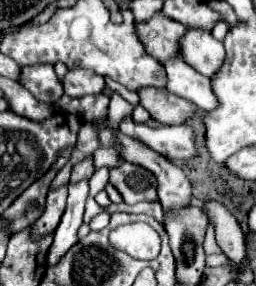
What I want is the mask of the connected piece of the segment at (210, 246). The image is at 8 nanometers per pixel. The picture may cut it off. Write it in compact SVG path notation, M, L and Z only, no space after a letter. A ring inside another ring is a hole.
M208 217L208 227L204 238L203 247L207 255L221 253L221 250L218 247L218 244L216 243L216 239L215 239L214 225L209 220L209 217Z

